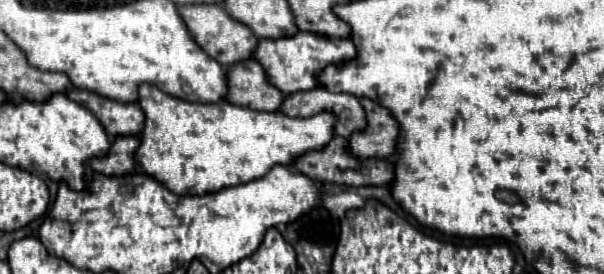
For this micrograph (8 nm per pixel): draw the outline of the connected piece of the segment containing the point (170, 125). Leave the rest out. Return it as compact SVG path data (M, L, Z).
M140 85L138 103L146 113L146 125L140 135L136 163L176 195L220 191L266 175L276 163L290 165L300 155L326 147L336 125L336 115L332 113L300 119L278 111L252 111L228 101L190 103L154 85Z

